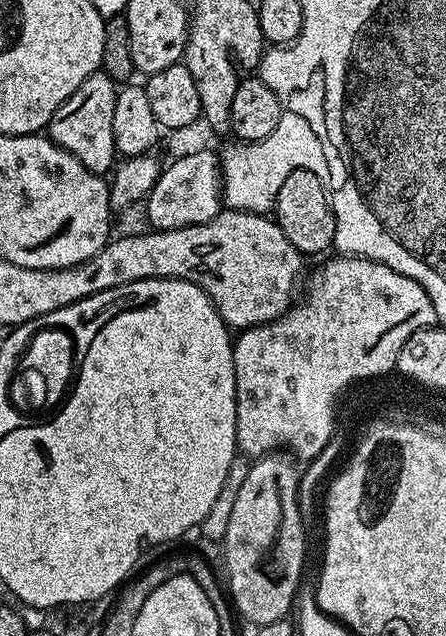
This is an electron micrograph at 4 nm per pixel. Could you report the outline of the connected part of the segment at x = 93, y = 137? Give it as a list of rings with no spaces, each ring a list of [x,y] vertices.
[[[105,72],[88,76],[88,80],[84,80],[84,84],[80,84],[80,88],[76,88],[76,92],[72,92],[72,96],[64,100],[64,104],[60,104],[48,127],[48,137],[60,148],[72,152],[72,156],[76,156],[76,160],[80,160],[80,164],[84,164],[84,168],[88,168],[94,174],[105,175],[116,162],[112,136],[112,112],[116,108],[115,93],[116,83]]]

